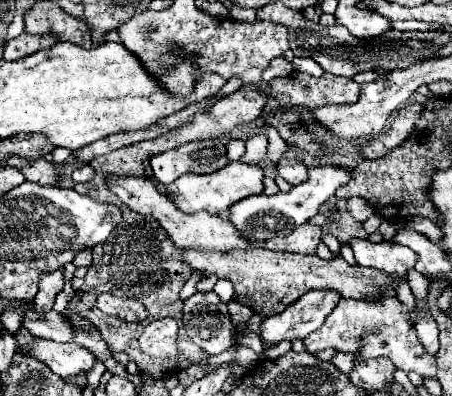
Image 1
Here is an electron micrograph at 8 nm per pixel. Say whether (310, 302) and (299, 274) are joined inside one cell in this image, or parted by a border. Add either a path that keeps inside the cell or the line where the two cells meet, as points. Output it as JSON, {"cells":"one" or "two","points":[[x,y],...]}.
{"cells":"two","points":[[266,316],[282,313],[289,305],[298,301],[299,297],[315,289],[336,291],[341,294],[342,298]]}

